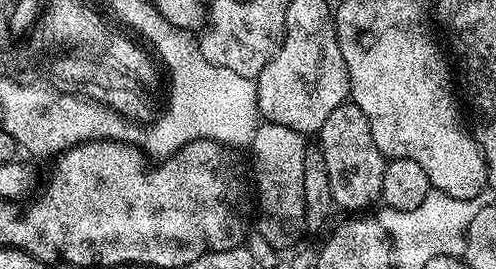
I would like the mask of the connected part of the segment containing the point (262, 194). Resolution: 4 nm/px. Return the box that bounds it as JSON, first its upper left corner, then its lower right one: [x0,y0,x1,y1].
[249,122,308,250]

